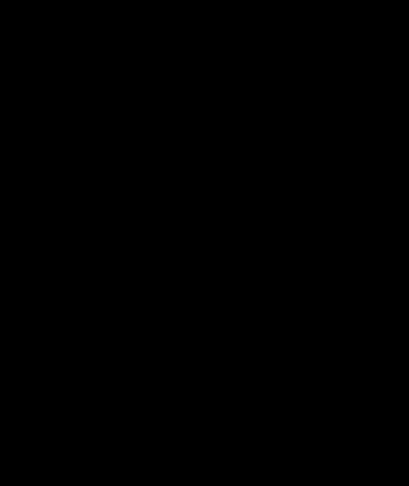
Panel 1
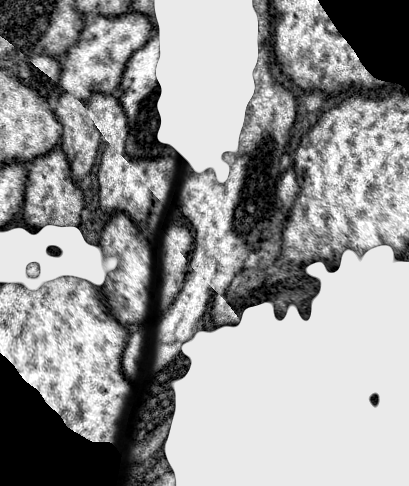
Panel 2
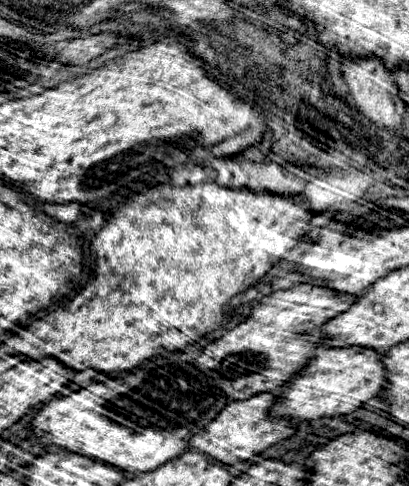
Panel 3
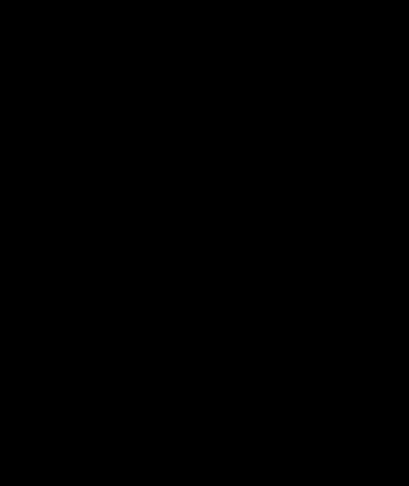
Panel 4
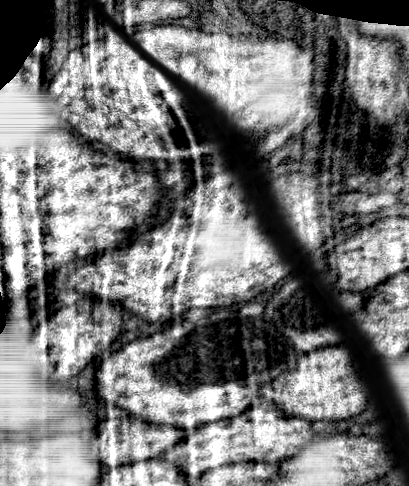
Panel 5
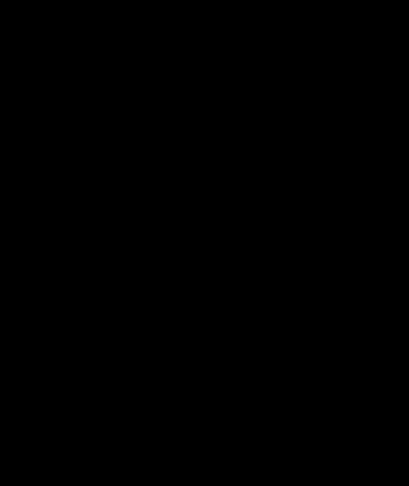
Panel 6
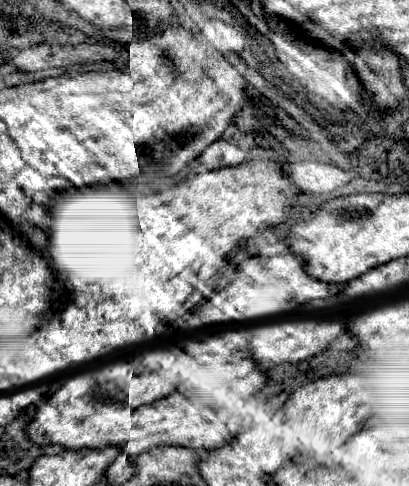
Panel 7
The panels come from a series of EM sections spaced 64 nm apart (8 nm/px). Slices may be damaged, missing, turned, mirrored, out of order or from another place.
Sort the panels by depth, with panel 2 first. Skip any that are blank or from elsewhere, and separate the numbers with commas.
2, 3, 7, 5

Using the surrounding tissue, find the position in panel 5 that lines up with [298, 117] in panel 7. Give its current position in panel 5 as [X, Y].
[338, 152]

